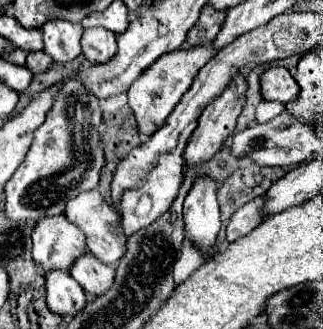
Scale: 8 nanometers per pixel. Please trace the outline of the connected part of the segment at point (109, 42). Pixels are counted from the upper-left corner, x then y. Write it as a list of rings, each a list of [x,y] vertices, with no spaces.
[[[100,27],[88,29],[82,35],[82,51],[90,63],[108,63],[118,53],[116,35]]]

